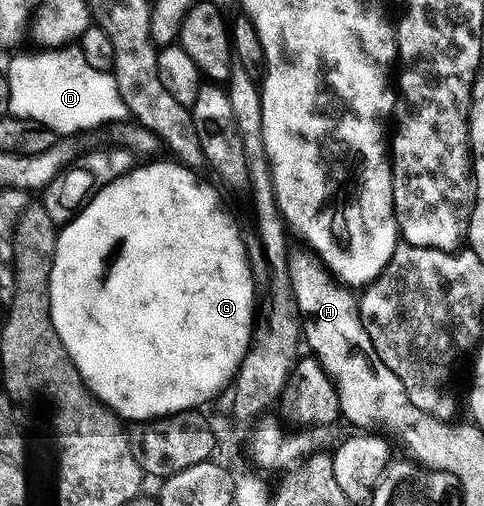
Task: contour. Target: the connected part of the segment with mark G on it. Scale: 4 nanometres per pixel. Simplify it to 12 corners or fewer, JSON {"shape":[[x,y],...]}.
{"shape":[[152,159],[58,229],[53,326],[100,402],[207,404],[257,321],[244,233]]}

